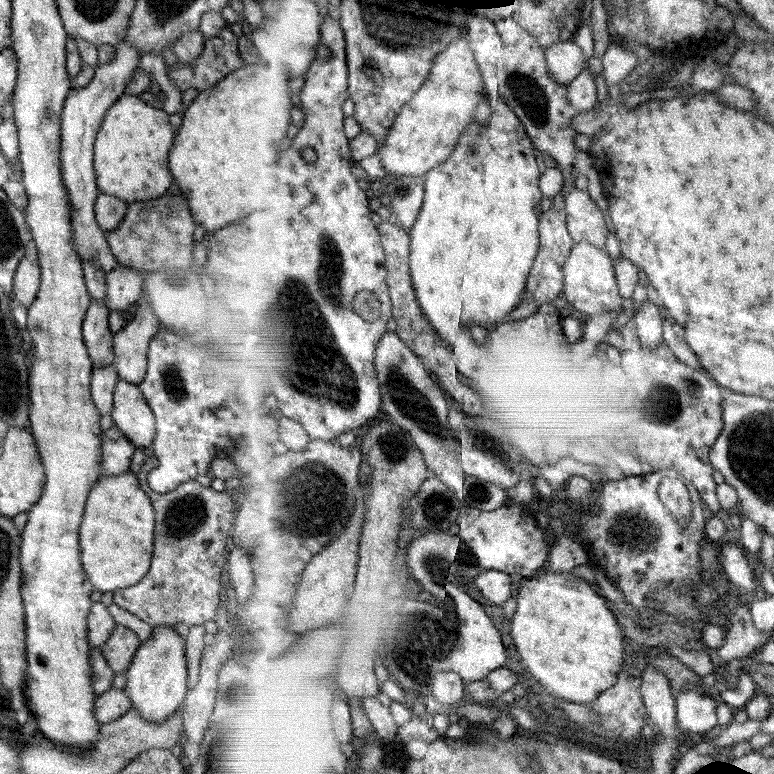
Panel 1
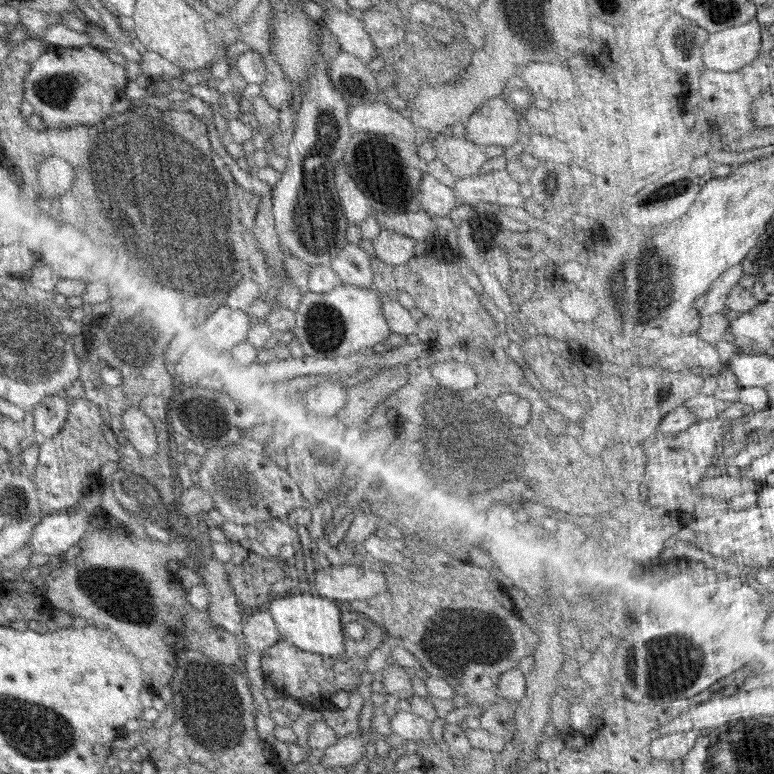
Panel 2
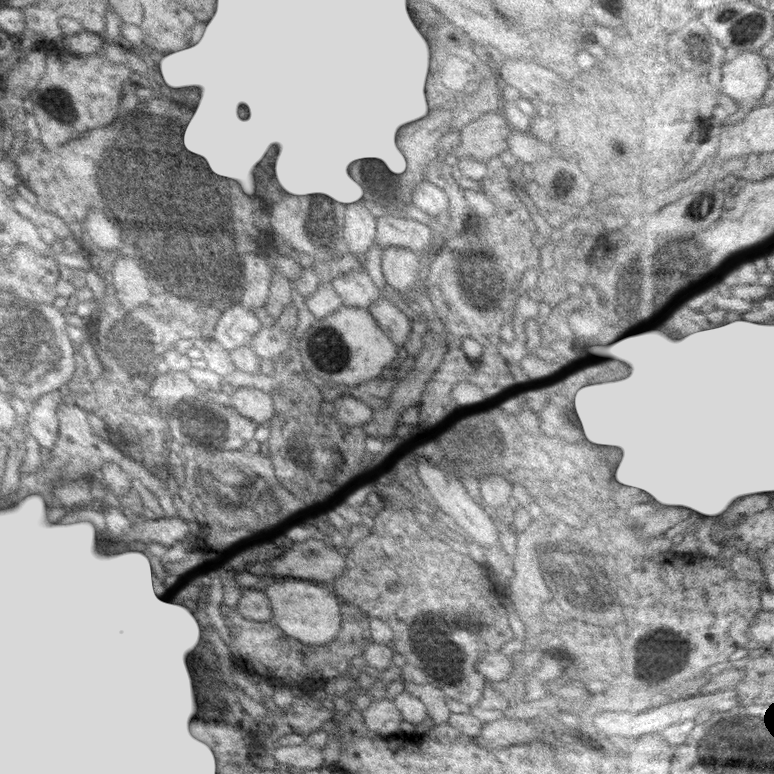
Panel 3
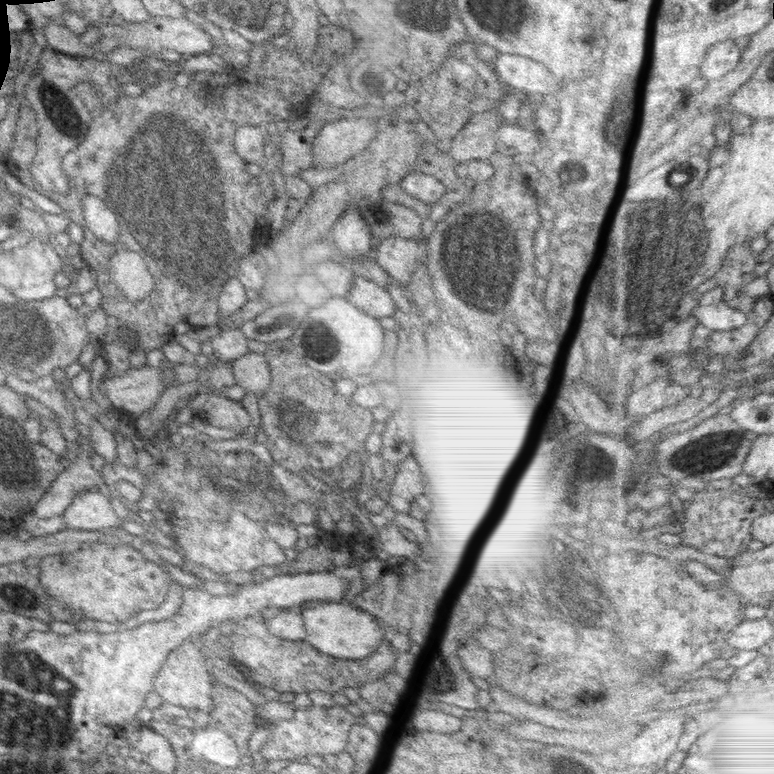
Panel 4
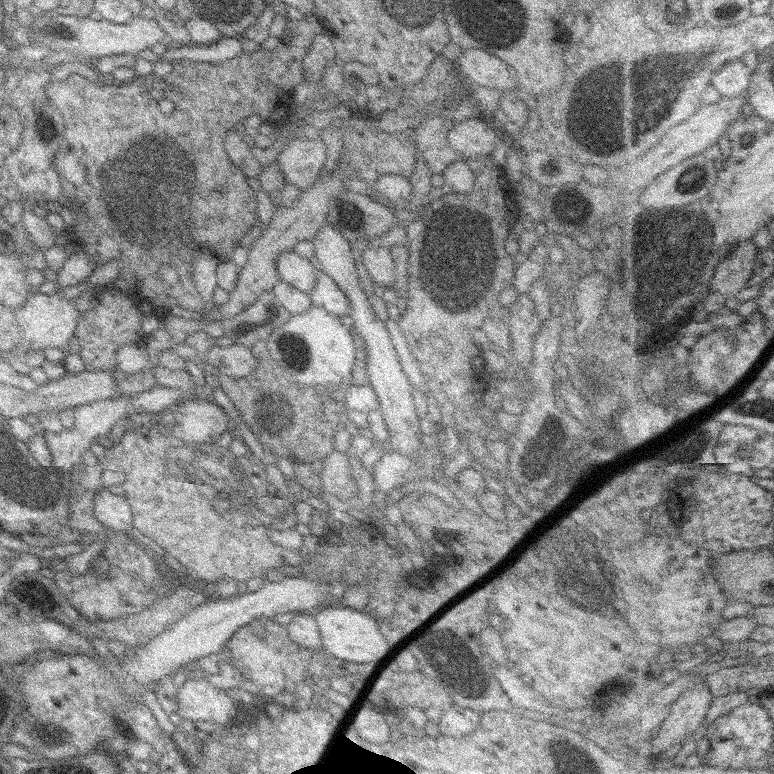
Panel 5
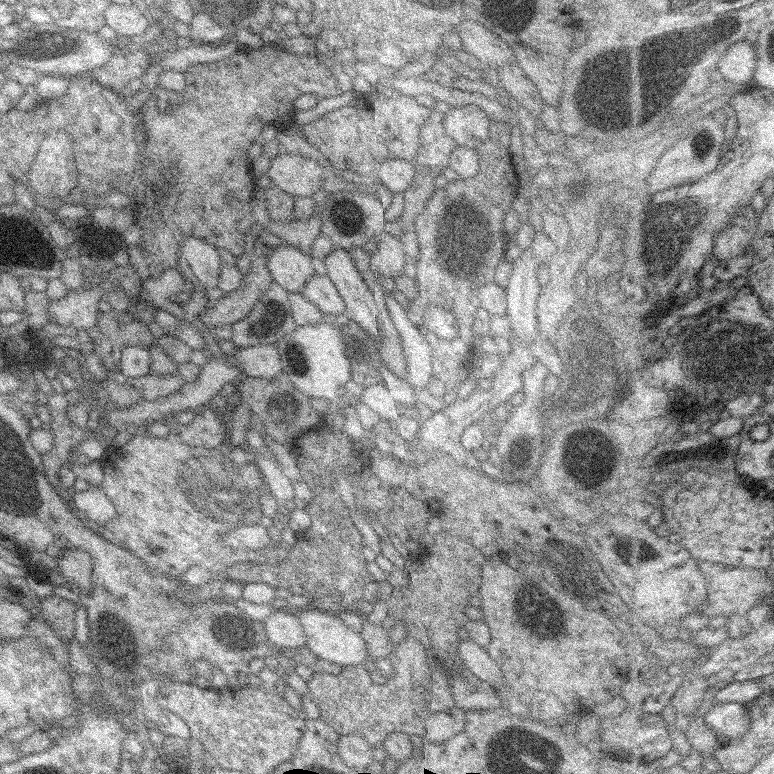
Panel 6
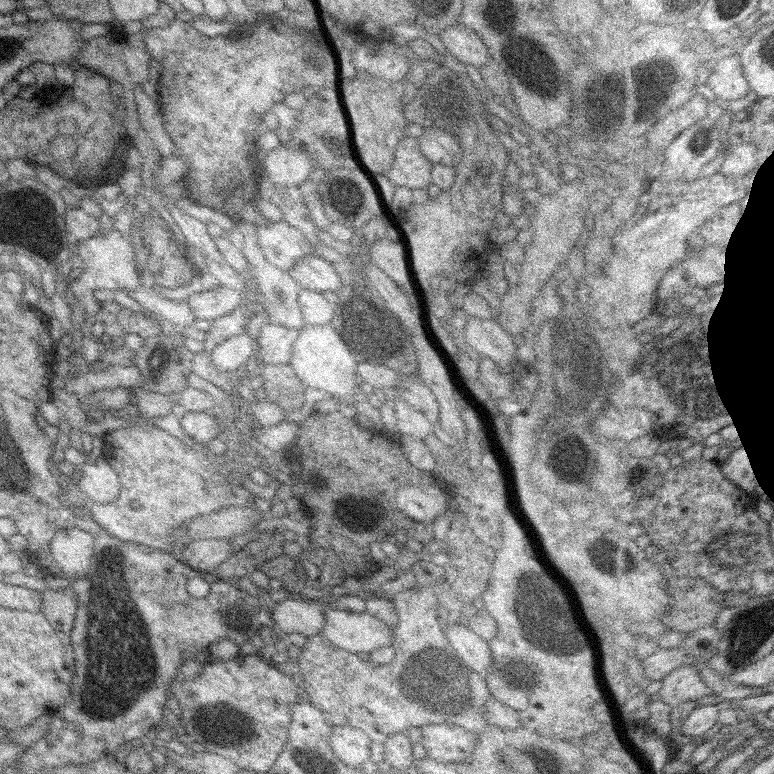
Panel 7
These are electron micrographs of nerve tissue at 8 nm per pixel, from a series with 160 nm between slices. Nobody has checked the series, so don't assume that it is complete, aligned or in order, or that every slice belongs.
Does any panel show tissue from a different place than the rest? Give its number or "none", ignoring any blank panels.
1

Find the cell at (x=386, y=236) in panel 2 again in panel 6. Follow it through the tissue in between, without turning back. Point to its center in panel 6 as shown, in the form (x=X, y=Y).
(x=388, y=253)

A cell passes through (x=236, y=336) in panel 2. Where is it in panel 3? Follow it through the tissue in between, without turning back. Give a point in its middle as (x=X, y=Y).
(x=235, y=327)

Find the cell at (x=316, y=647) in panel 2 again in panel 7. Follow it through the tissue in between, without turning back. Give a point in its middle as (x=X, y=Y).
(x=353, y=632)

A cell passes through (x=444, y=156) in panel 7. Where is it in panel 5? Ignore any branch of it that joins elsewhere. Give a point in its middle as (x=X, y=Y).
(x=472, y=139)

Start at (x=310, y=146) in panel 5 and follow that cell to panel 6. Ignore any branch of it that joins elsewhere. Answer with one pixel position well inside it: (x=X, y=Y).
(x=296, y=176)

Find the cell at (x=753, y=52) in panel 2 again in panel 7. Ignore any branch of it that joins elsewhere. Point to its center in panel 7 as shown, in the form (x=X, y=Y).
(x=727, y=79)

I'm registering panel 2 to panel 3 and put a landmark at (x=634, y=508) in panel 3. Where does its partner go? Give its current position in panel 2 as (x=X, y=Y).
(x=634, y=514)

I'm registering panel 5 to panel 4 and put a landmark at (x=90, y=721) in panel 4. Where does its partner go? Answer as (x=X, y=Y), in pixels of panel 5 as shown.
(x=112, y=732)

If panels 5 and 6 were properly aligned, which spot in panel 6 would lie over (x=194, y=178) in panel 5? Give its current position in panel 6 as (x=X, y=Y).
(x=207, y=185)

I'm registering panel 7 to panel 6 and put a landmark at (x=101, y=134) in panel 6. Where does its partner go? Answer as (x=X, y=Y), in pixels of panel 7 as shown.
(x=108, y=121)

